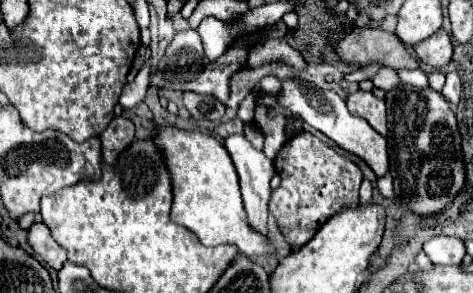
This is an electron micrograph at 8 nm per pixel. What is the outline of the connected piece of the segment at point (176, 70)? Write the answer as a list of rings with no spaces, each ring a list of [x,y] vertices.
[[[194,29],[180,31],[180,33],[176,33],[174,41],[166,49],[166,55],[162,57],[162,61],[158,63],[158,69],[156,69],[154,77],[152,77],[152,85],[160,87],[160,89],[166,87],[166,89],[196,91],[200,95],[214,95],[218,101],[224,101],[226,103],[228,101],[228,95],[230,95],[230,89],[228,89],[230,75],[234,75],[238,69],[246,67],[248,51],[250,51],[250,45],[246,41],[246,43],[240,43],[240,45],[230,47],[220,59],[210,61],[206,57],[204,49],[202,49],[200,35]]]

